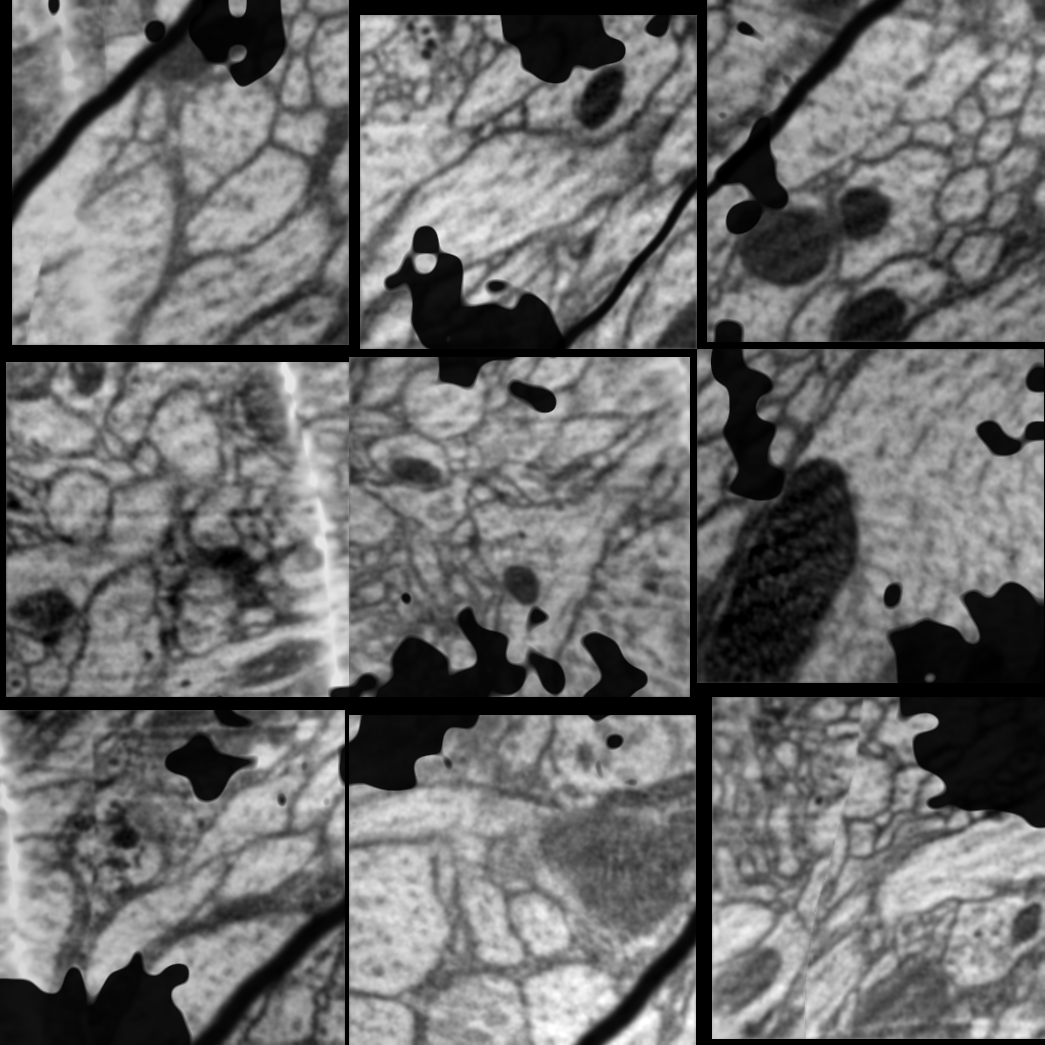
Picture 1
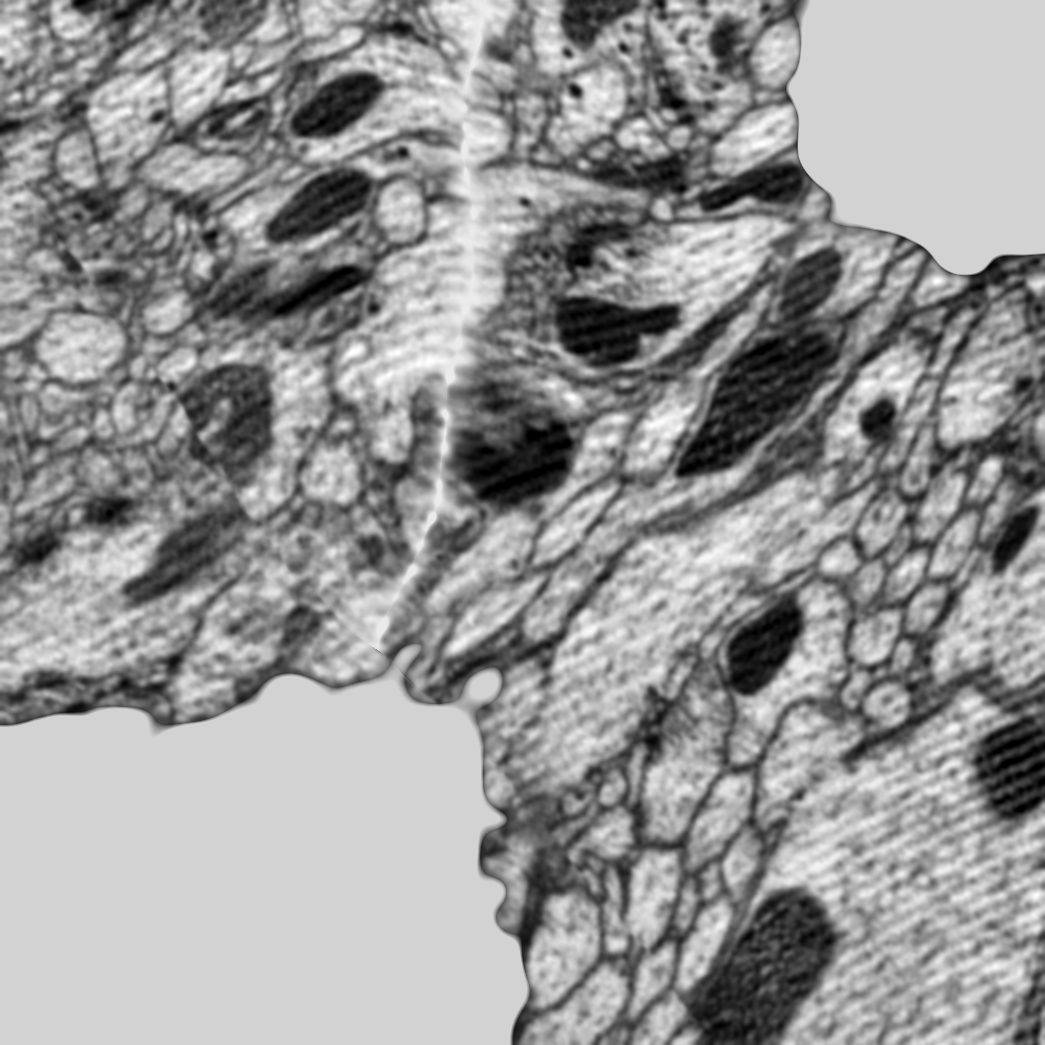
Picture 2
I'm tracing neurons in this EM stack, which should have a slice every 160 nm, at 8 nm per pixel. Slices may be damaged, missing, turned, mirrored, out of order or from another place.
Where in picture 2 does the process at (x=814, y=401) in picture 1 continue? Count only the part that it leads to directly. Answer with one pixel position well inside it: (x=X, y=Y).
(x=738, y=866)

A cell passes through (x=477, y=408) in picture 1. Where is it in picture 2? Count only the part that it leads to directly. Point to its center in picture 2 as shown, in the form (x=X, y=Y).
(x=80, y=347)

